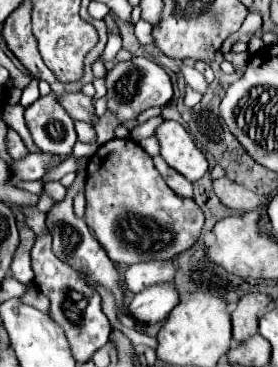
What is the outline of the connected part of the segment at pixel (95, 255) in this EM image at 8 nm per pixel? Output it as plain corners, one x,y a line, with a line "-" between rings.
67,197
65,201
61,203
55,203
49,211
47,211
47,217
45,217
45,225
53,237
53,251
57,255
61,255
61,261
73,265
77,271
85,273
87,275
87,281
89,285
95,285
95,283
101,283
105,285
107,289
111,289
117,297
117,305
121,309
121,301
123,301
123,293
119,289
119,275
117,275
117,269
113,265
113,261
107,257
105,249
99,245
99,241
91,235
87,223
83,219
79,219
73,211
73,199

